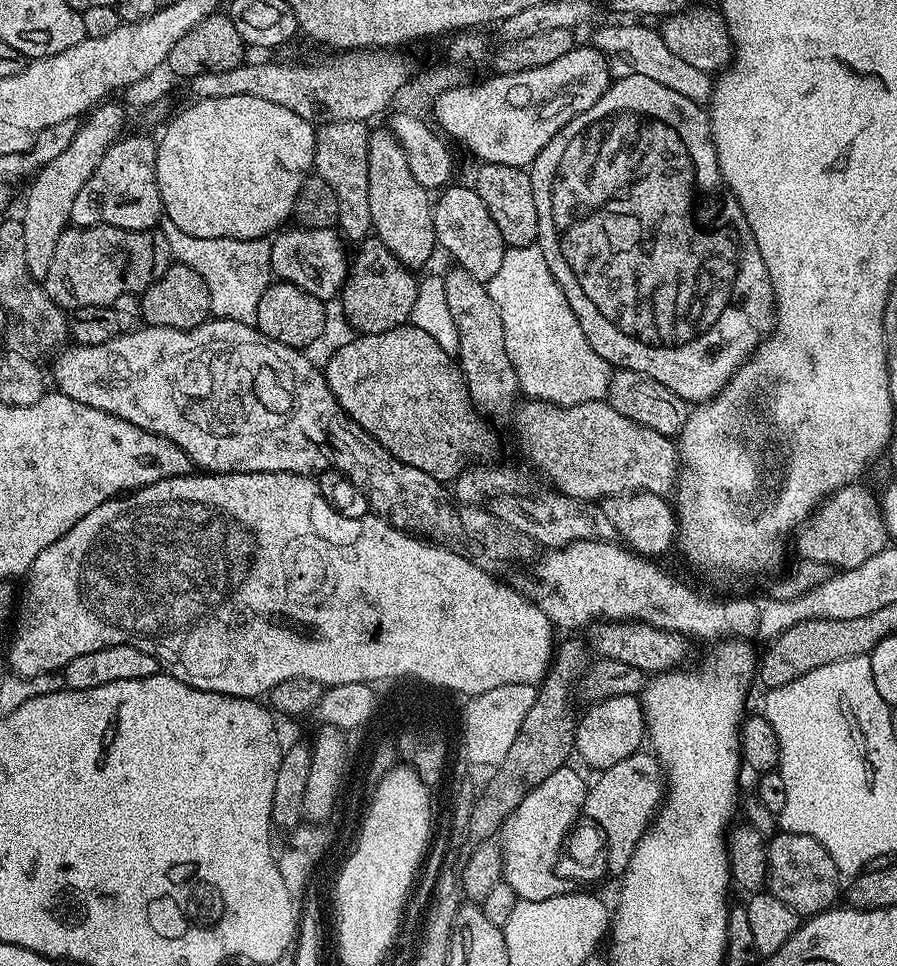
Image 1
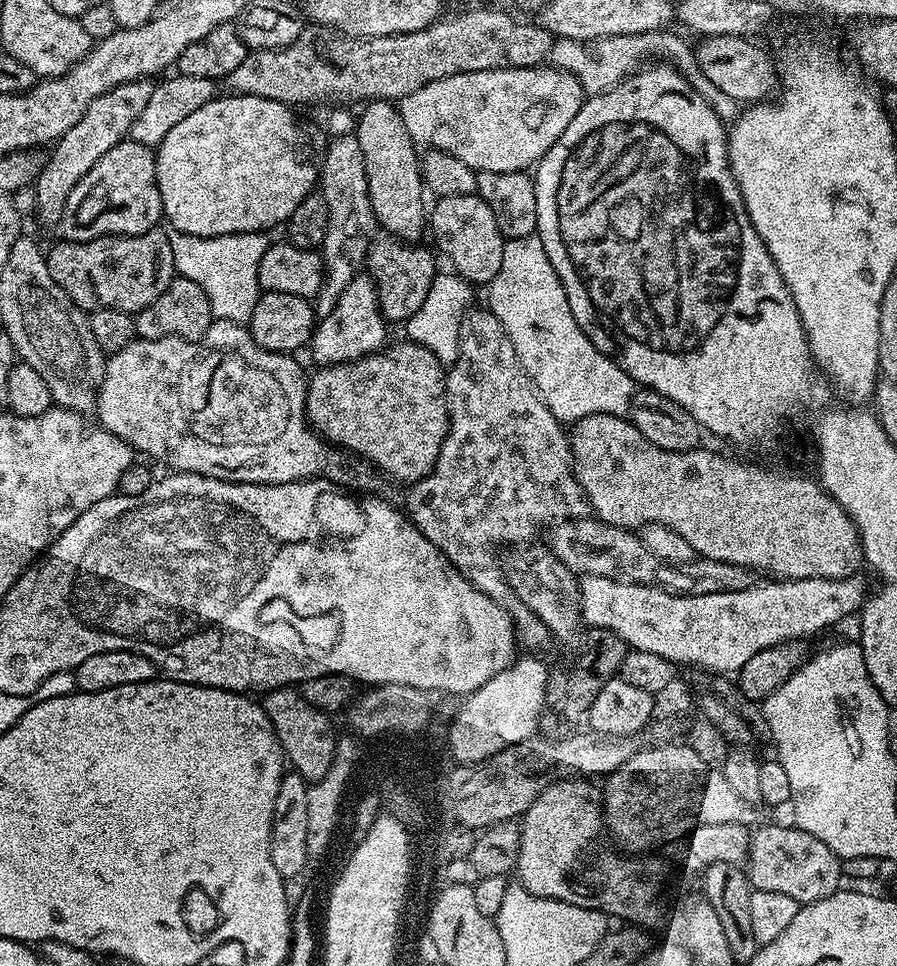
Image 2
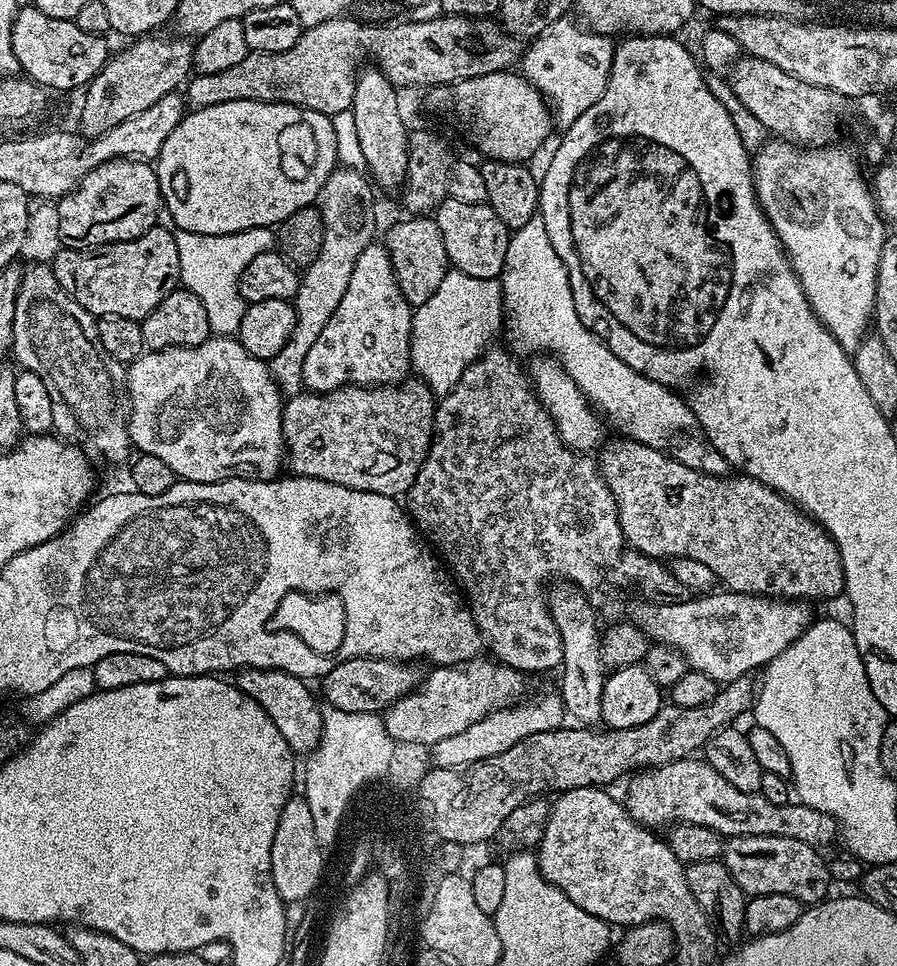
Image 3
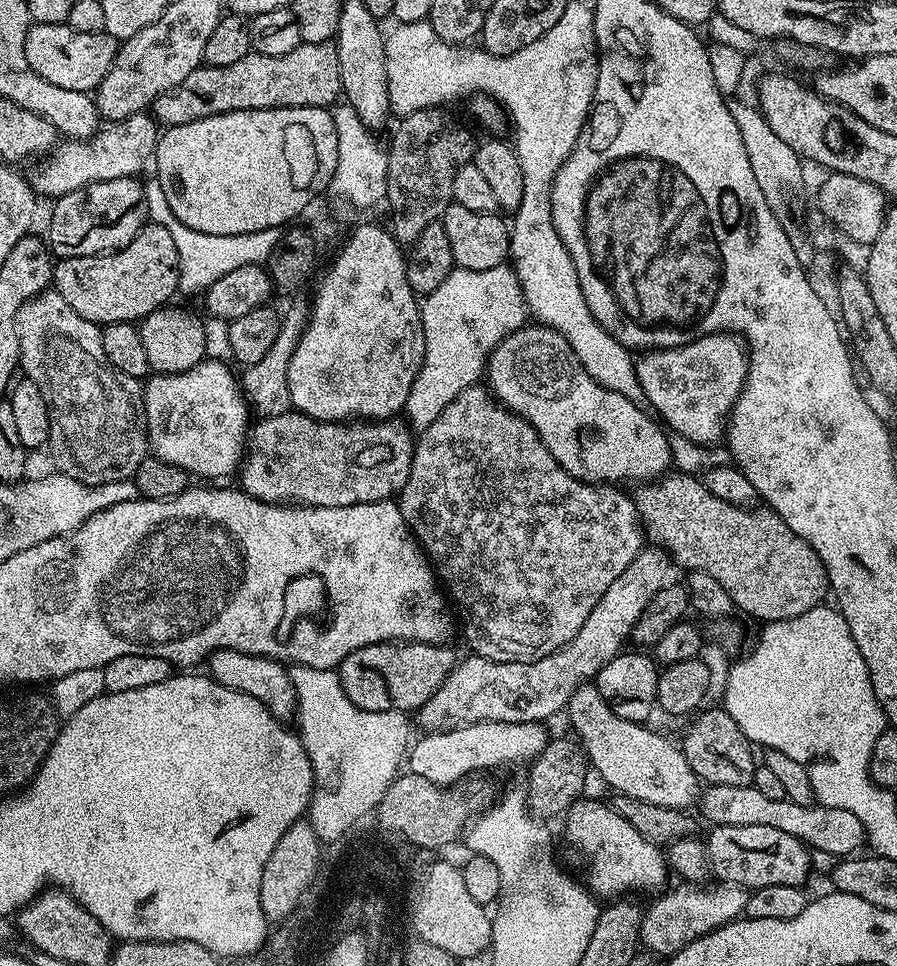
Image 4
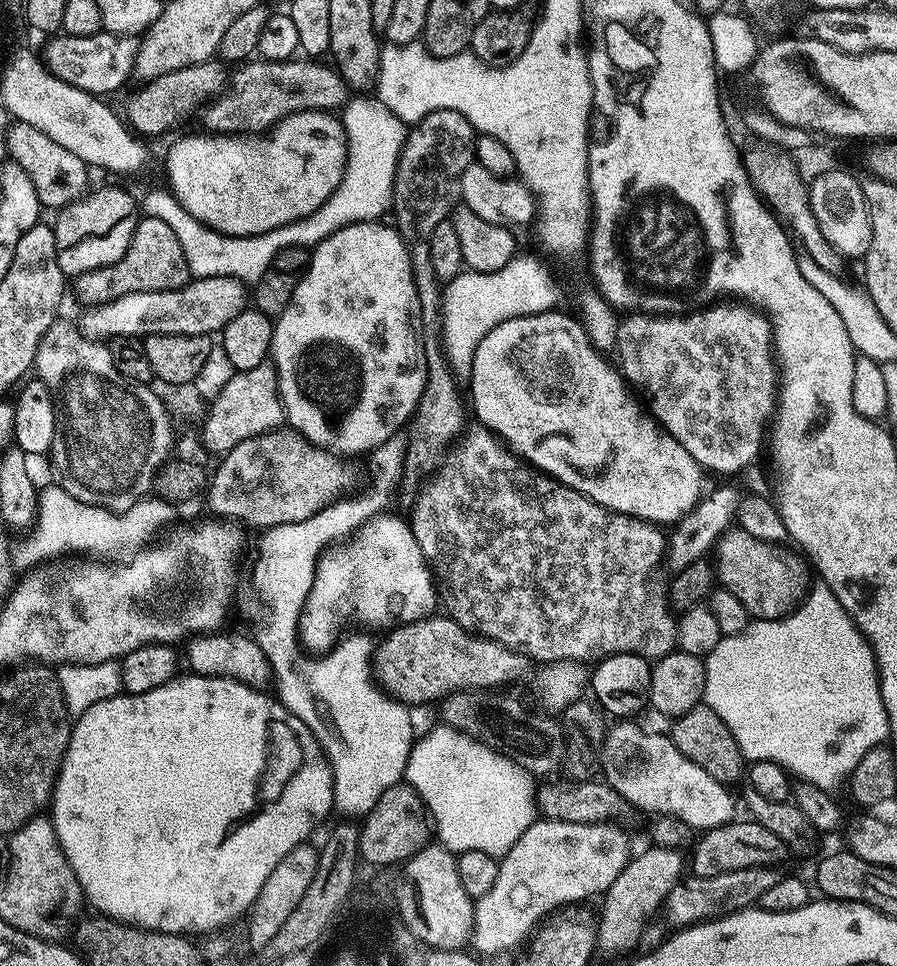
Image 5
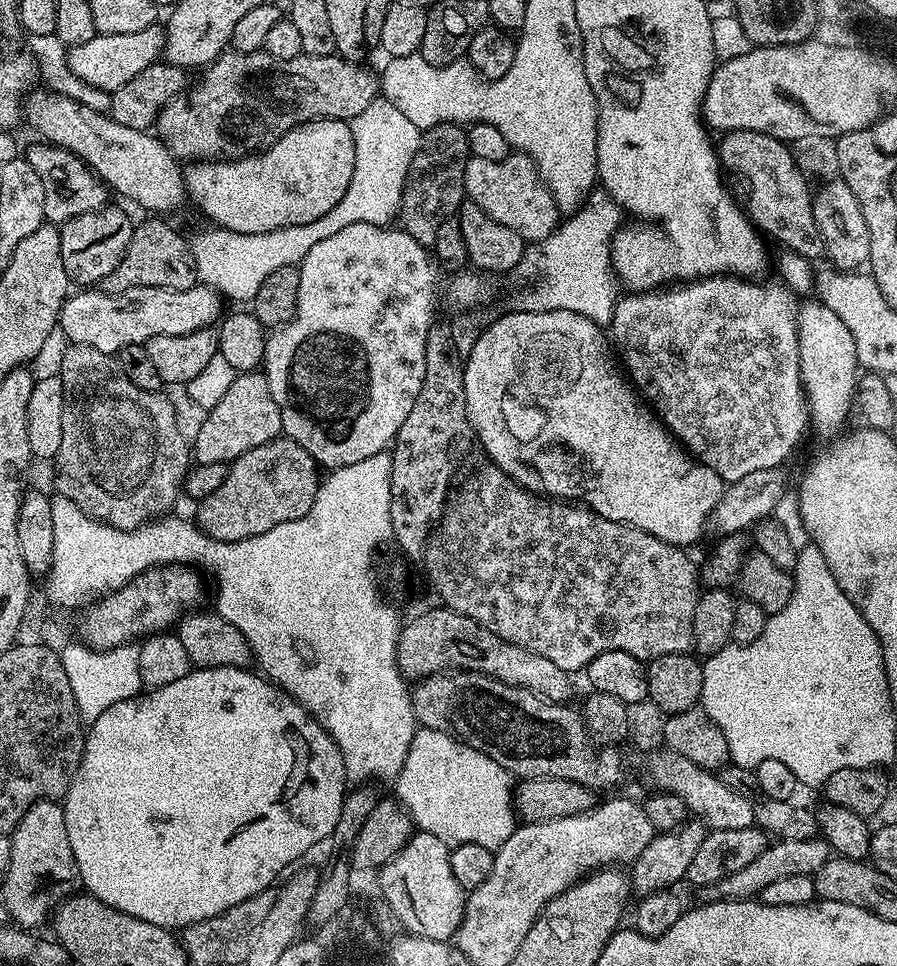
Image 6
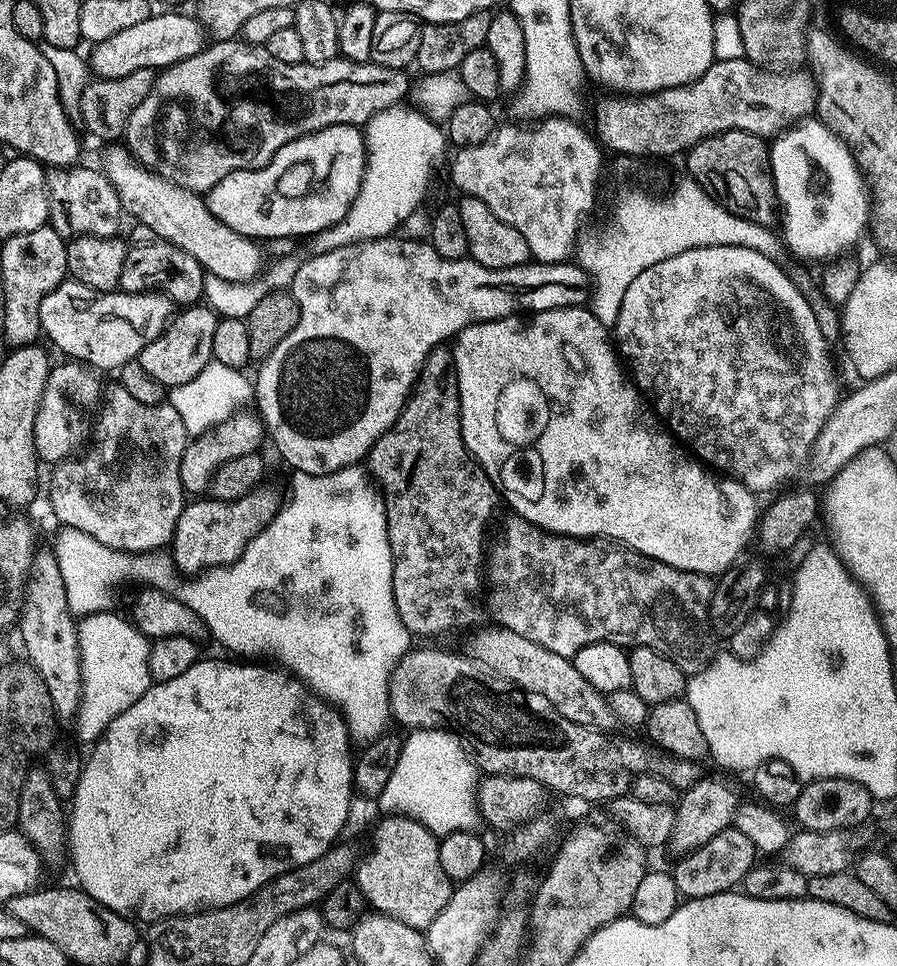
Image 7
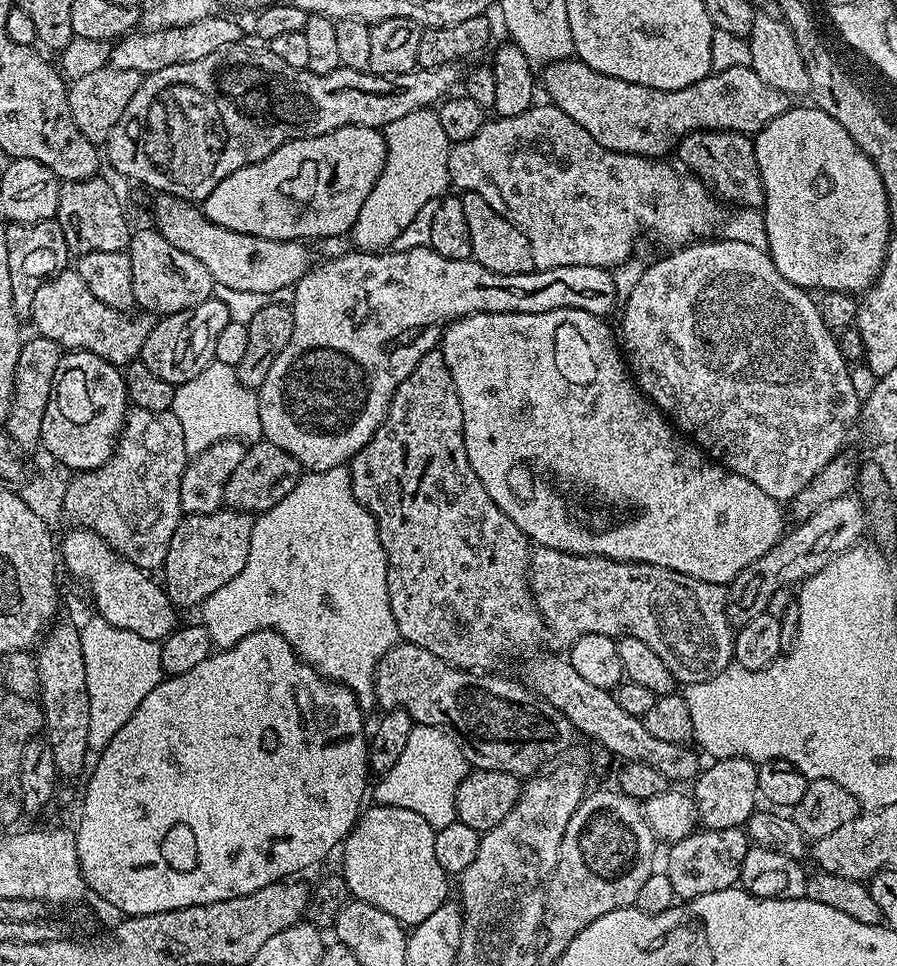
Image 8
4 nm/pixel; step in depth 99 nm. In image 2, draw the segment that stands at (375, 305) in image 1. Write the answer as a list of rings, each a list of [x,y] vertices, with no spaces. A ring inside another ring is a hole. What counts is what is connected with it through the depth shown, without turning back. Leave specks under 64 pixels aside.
[[[383,230],[377,231],[370,242],[366,272],[376,283],[380,312],[384,315],[385,321],[407,322],[414,314],[414,310],[418,310],[418,306],[426,302],[426,294],[430,294],[430,282],[434,282],[438,271],[437,257],[431,247],[423,248],[422,245],[420,242],[399,240],[397,236],[391,236]]]

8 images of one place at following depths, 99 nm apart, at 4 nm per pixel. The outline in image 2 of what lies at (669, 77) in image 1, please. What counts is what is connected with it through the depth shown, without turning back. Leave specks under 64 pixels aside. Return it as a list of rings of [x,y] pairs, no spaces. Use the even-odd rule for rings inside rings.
[[[661,30],[658,32],[643,32],[642,34],[630,34],[629,36],[607,36],[601,40],[566,40],[563,38],[557,39],[552,45],[551,63],[562,71],[568,71],[570,74],[580,80],[585,93],[599,94],[607,92],[608,89],[620,83],[621,80],[632,75],[645,63],[643,62],[647,56],[653,56],[653,61],[667,62],[671,67],[676,68],[686,78],[686,82],[690,82],[690,86],[698,94],[702,94],[702,98],[706,98],[706,102],[718,114],[718,118],[725,122],[731,122],[738,115],[738,101],[730,98],[730,94],[726,94],[726,90],[720,89],[715,82],[710,82],[710,78],[706,78],[706,74],[702,74],[702,66],[698,66],[698,58],[694,51],[693,45],[687,44],[682,37],[679,36],[679,31]]]

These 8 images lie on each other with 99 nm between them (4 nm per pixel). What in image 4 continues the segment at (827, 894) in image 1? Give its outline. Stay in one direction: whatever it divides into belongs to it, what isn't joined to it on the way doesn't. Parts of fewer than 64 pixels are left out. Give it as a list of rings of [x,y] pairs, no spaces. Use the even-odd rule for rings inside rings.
[[[717,824],[711,830],[713,832],[706,836],[708,865],[712,867],[712,876],[717,881],[725,884],[741,884],[743,888],[749,890],[755,890],[762,886],[794,886],[795,888],[804,888],[807,885],[808,875],[813,875],[814,871],[808,845],[802,843],[798,838],[794,838],[794,834],[786,834],[786,830],[774,830],[774,826],[726,826],[725,824]]]

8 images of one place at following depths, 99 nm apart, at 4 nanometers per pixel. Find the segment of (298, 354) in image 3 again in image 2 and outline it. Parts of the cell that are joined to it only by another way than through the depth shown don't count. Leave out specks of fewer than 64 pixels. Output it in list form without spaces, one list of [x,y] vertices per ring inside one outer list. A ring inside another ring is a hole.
[[[355,135],[332,136],[324,150],[324,165],[320,167],[318,191],[326,198],[328,207],[328,229],[324,235],[322,255],[324,257],[324,284],[314,297],[317,317],[330,314],[342,298],[342,290],[365,267],[368,247],[376,236],[376,215],[370,206],[366,166],[362,158],[362,146],[358,146]]]

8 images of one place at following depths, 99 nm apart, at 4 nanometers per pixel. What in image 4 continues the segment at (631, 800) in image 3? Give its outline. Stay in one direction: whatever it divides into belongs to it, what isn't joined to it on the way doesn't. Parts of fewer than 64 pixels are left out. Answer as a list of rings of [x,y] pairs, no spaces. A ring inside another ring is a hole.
[[[713,784],[705,787],[702,792],[702,804],[704,800],[704,816],[712,820],[713,825],[725,824],[726,826],[774,826],[774,830],[786,830],[786,834],[794,834],[802,843],[807,844],[809,849],[825,851],[839,858],[848,858],[859,853],[865,847],[864,824],[858,822],[857,816],[850,814],[850,810],[838,810],[834,806],[813,803],[799,805],[787,799],[766,798],[757,788],[751,784],[746,786],[718,786]]]

